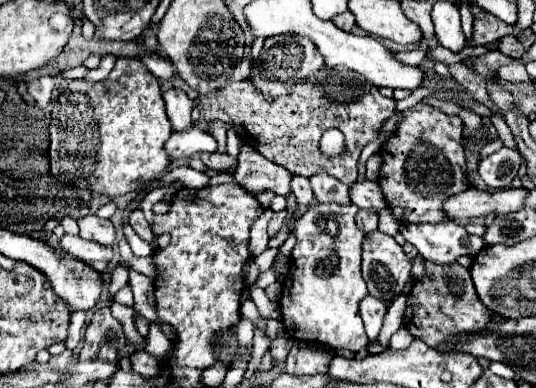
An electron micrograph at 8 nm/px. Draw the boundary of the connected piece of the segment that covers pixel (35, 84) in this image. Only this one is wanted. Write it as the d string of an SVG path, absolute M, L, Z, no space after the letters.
M39 77L39 79L31 81L31 83L27 83L29 95L35 99L35 107L45 109L51 103L51 91L53 91L53 87L55 87L53 77Z

